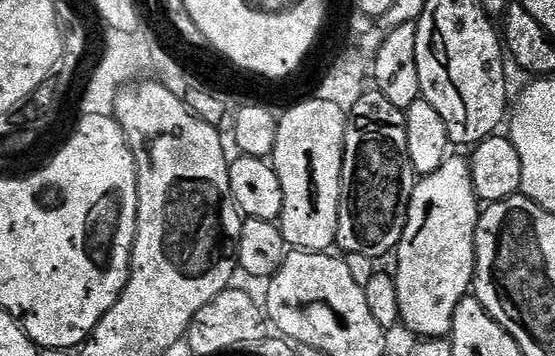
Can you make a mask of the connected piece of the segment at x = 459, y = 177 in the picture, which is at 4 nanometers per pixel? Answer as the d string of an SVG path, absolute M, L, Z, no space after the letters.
M450 155L432 174L417 180L407 211L406 229L394 252L400 323L421 340L443 339L451 332L454 309L469 294L476 274L476 229L480 202L473 189L472 171L464 158Z

